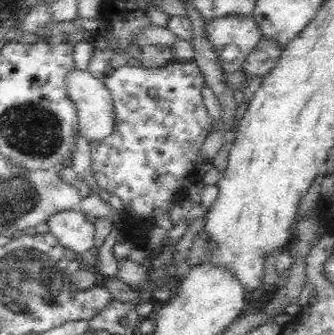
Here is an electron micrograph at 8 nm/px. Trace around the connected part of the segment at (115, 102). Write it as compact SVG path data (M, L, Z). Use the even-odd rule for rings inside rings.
M193 60L187 62L172 61L163 67L128 67L128 65L119 65L119 67L117 67L117 65L115 65L115 67L111 67L109 71L105 71L101 80L104 89L106 89L108 95L110 95L111 131L105 133L105 135L101 135L101 137L88 140L89 159L92 161L90 168L94 173L95 185L97 185L98 190L107 191L109 195L117 197L117 199L123 203L123 209L120 212L120 221L122 224L119 226L119 239L122 240L123 243L131 243L131 247L135 247L135 251L145 251L145 249L153 250L156 248L156 243L158 242L153 242L155 233L157 233L159 229L163 229L161 217L167 219L167 217L175 211L175 207L177 207L178 204L184 200L189 200L189 195L191 195L191 193L189 193L189 185L198 178L199 171L194 168L198 163L197 158L200 154L199 151L201 151L201 147L203 147L203 142L210 128L214 125L210 114L203 105L203 99L201 98L201 89L206 85L205 80L203 79L203 74ZM151 87L156 87L158 89L158 94L155 97L148 96L147 91Z

